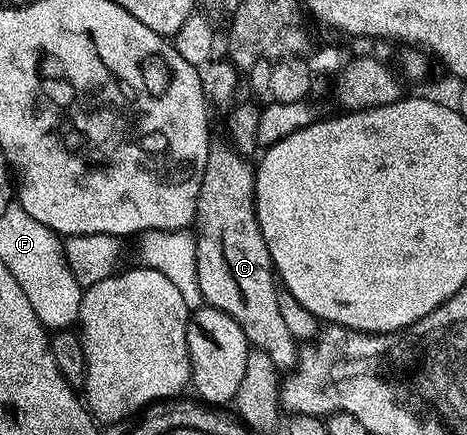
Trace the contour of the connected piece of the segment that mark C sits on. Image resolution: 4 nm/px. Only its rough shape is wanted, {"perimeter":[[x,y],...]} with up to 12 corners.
{"perimeter":[[212,143],[195,200],[201,294],[297,359],[255,214],[255,168]]}

